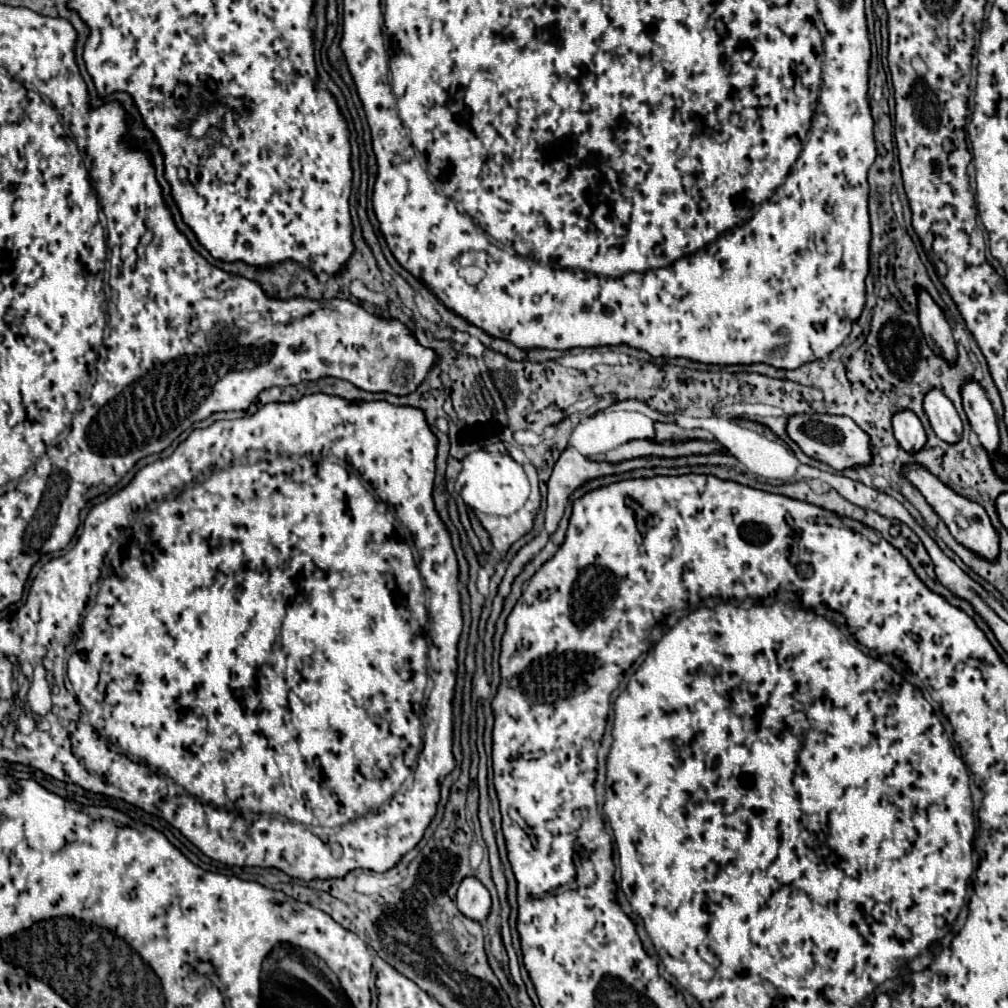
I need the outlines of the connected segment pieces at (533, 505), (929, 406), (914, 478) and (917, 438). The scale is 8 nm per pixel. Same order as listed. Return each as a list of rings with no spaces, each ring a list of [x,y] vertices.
[[[529,463],[525,465],[527,477],[531,481],[531,495],[527,499],[527,503],[513,515],[509,517],[491,517],[491,515],[483,515],[477,513],[477,519],[481,521],[481,525],[485,527],[485,531],[491,537],[493,547],[499,553],[507,553],[507,549],[511,547],[511,543],[515,543],[517,539],[521,539],[527,531],[531,531],[533,527],[533,519],[539,511],[539,503],[541,503],[541,495],[539,495],[539,483],[537,483],[537,471],[535,467]]]
[[[929,389],[923,397],[923,411],[935,431],[935,435],[947,443],[957,443],[963,433],[963,423],[953,403],[941,393],[941,389]]]
[[[907,463],[907,465],[903,465],[903,473],[905,473],[905,477],[923,493],[923,497],[927,499],[927,503],[937,511],[937,515],[939,515],[939,517],[945,521],[945,525],[949,527],[951,535],[953,535],[961,545],[965,545],[967,549],[971,549],[973,553],[977,553],[977,555],[981,555],[981,557],[985,557],[985,559],[989,559],[989,561],[997,559],[999,535],[997,535],[997,531],[993,529],[993,525],[991,525],[991,521],[989,521],[985,509],[983,509],[979,503],[969,501],[969,499],[957,495],[955,491],[951,491],[951,489],[949,489],[947,485],[943,485],[935,475],[931,475],[923,465]]]
[[[909,409],[897,411],[891,417],[891,423],[893,423],[893,431],[895,431],[897,441],[905,451],[913,453],[925,445],[925,441],[927,441],[925,429],[923,429],[921,421],[917,419],[917,415],[909,413]]]

